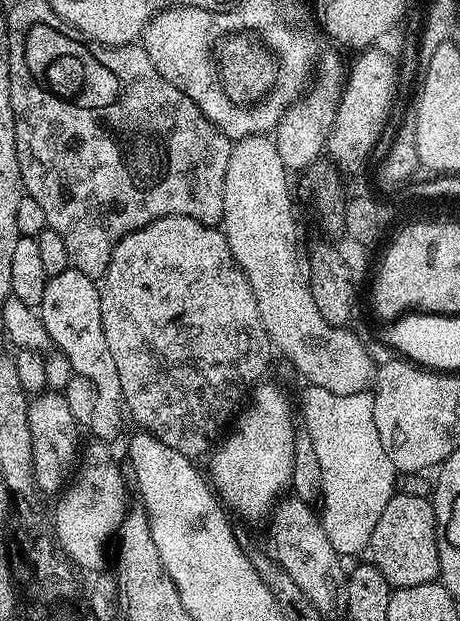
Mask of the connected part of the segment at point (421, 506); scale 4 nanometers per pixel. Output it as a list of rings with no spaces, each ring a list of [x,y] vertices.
[[[394,492],[391,503],[387,503],[387,508],[379,518],[379,523],[375,523],[367,553],[368,556],[373,556],[370,557],[372,565],[393,589],[432,585],[441,576],[433,502],[428,496],[401,492]]]

